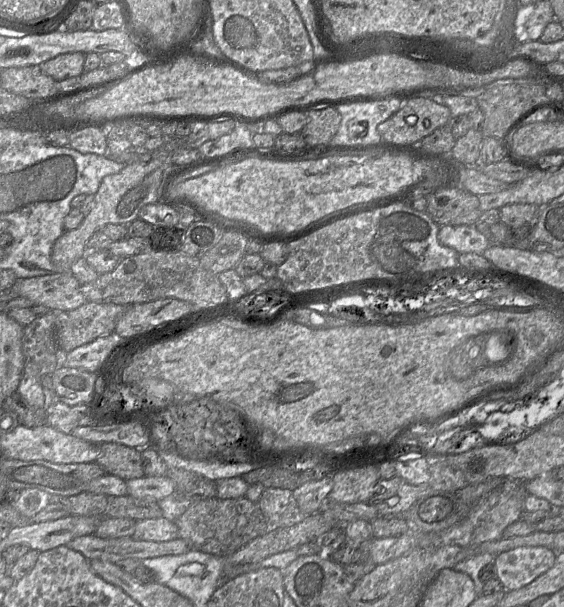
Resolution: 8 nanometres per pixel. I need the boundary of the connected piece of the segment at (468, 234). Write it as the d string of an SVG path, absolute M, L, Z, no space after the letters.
M475 225L439 226L438 240L441 244L460 253L483 254L490 246L488 239Z

